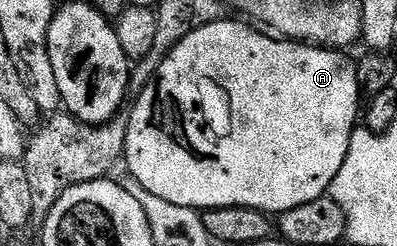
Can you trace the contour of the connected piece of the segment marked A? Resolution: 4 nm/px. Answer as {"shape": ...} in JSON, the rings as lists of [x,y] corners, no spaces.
{"shape":[[[222,18],[207,26],[199,26],[199,30],[187,34],[183,42],[179,42],[167,53],[151,83],[136,97],[137,105],[133,112],[128,113],[129,129],[125,135],[123,164],[137,179],[139,186],[143,186],[143,190],[151,190],[151,194],[164,198],[166,202],[175,202],[175,206],[198,210],[245,207],[266,214],[280,214],[295,206],[303,206],[303,202],[315,202],[326,195],[331,182],[335,182],[335,174],[343,170],[343,158],[347,158],[353,130],[358,127],[359,117],[363,112],[363,89],[357,77],[356,63],[352,59],[349,61],[344,51],[288,38],[274,38],[268,31],[249,24]]]}

